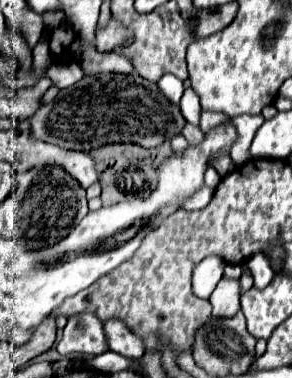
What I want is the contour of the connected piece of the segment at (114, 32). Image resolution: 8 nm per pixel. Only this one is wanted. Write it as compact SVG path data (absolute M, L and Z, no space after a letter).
M111 20L105 30L97 30L97 38L95 38L93 46L97 46L97 50L101 50L101 52L109 52L129 40L131 40L131 32L127 28L123 28L119 22Z

